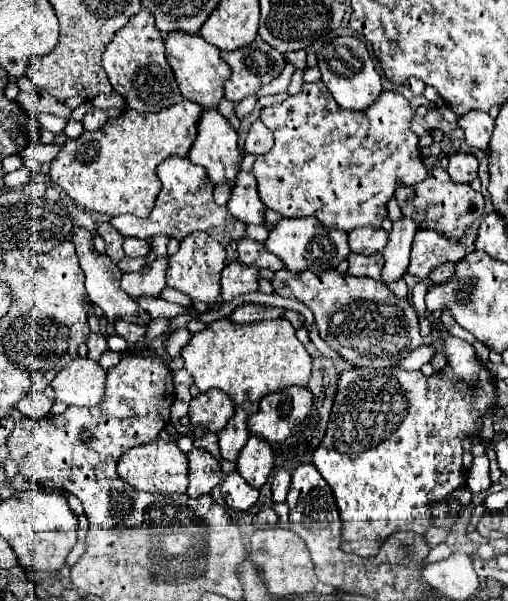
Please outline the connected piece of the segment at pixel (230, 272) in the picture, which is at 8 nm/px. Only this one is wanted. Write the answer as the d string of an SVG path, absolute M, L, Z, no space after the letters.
M231 262L225 266L223 276L221 276L221 296L225 302L231 302L237 296L257 292L259 284L259 270L253 266L241 264L241 262Z

